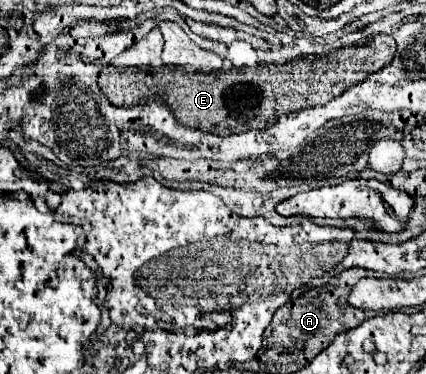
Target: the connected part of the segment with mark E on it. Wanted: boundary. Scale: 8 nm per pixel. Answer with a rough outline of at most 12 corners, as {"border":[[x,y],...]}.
{"border":[[394,38],[228,72],[108,64],[116,106],[160,94],[228,136],[326,104],[388,66]]}

